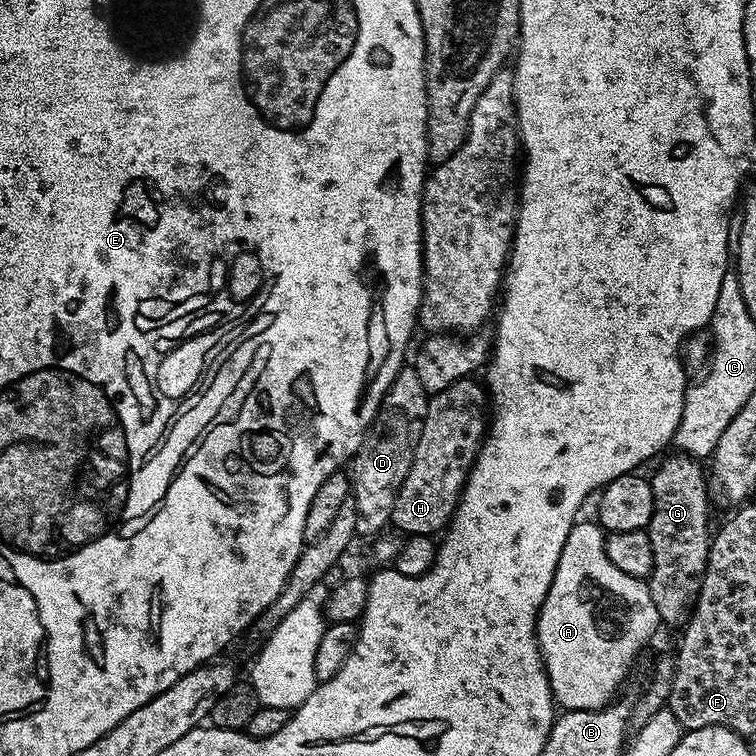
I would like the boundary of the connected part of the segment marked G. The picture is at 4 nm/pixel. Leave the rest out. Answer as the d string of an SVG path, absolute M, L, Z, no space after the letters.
M665 455L659 461L661 464L657 466L656 473L651 473L650 476L654 490L654 514L650 518L646 531L650 538L650 546L654 550L654 566L646 583L650 590L650 599L653 600L661 621L665 625L677 624L680 626L688 620L696 603L696 596L700 592L700 580L704 577L708 561L708 547L712 544L714 532L711 527L708 529L710 480L705 469L704 472L700 469L701 461L695 456L675 455Z

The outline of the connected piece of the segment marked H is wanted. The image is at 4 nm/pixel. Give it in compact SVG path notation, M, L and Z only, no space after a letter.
M465 378L446 386L446 390L431 393L426 410L426 418L422 422L422 434L418 438L418 446L414 450L414 462L410 462L410 470L396 491L391 527L405 537L431 536L443 533L452 519L456 503L460 500L460 491L468 477L468 471L480 453L480 446L486 435L486 388L476 378Z

